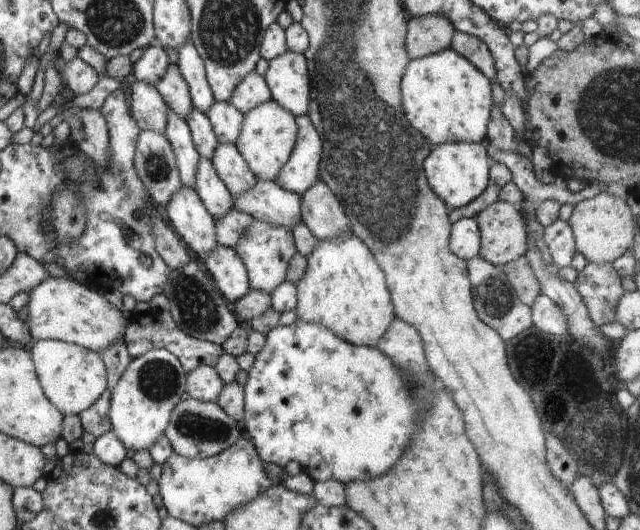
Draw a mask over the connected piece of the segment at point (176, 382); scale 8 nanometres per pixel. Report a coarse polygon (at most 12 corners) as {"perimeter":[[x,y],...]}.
{"perimeter":[[166,349],[133,358],[111,389],[126,450],[165,434],[187,373]]}

